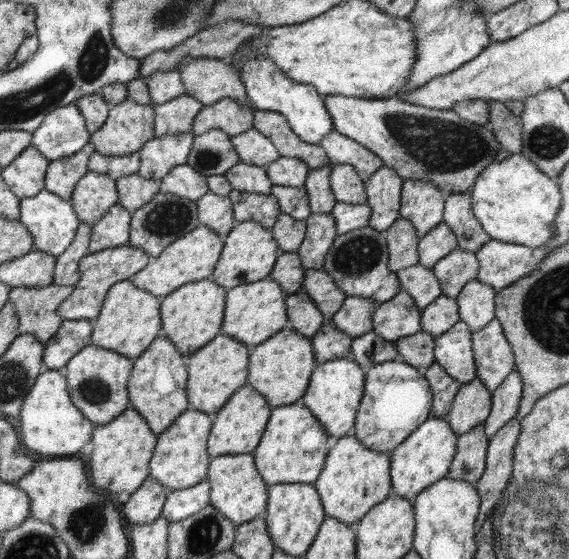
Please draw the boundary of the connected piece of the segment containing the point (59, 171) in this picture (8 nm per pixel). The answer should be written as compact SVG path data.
M89 142L81 151L69 157L50 161L44 179L45 190L61 200L70 201L75 187L88 172L88 161L94 152L95 146Z

